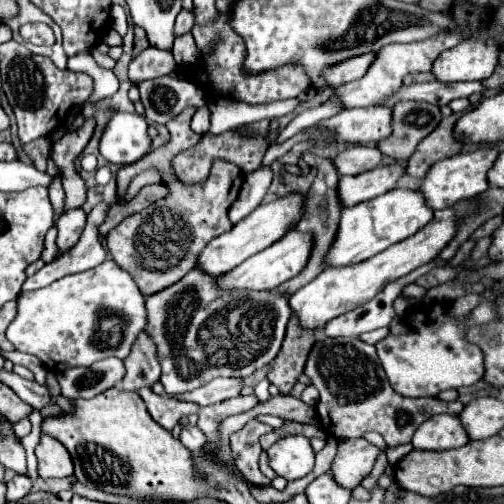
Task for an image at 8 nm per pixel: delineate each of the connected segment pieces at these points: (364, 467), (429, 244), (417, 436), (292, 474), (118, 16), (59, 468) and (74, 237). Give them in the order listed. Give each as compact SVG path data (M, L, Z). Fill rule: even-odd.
M357 438L357 440L341 440L337 448L337 456L331 464L333 478L343 488L357 488L361 480L371 472L373 462L381 450L371 442Z
M461 200L461 202L453 204L451 208L437 210L433 220L427 226L423 226L411 238L389 246L385 252L379 252L379 254L375 254L373 258L369 258L369 260L365 260L361 264L323 270L313 282L303 286L301 290L297 290L289 298L289 306L291 306L293 314L299 318L301 328L305 328L305 330L325 328L325 324L329 320L333 320L335 316L341 316L341 314L365 304L375 294L379 294L389 282L409 274L411 270L415 270L415 268L419 268L419 266L423 266L423 264L427 264L431 260L435 260L437 254L441 252L441 248L455 236L457 218L469 214L471 208L473 208L473 204L469 204L469 200Z
M441 414L429 418L417 432L413 434L415 450L453 450L467 444L467 434L457 416Z
M295 434L277 440L269 450L269 466L285 480L303 478L313 470L315 452L309 438Z
M118 5L111 6L111 28L113 28L122 38L128 30L127 13L125 9Z
M41 436L37 448L35 448L35 456L37 456L37 470L41 478L65 478L73 474L73 462L71 456L67 452L67 448L57 442L51 436Z
M75 208L73 212L65 212L61 214L61 218L57 220L57 230L59 230L59 236L57 236L57 246L61 252L69 250L81 236L83 228L85 228L85 220L87 220L87 214L83 208Z

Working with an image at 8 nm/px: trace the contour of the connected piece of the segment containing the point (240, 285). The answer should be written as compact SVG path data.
M291 230L289 234L285 234L281 240L271 244L269 248L247 258L243 264L235 266L231 272L219 276L217 288L225 290L225 292L231 292L231 290L273 290L279 284L291 280L295 274L301 272L301 268L305 266L305 262L309 258L309 250L311 250L311 236Z

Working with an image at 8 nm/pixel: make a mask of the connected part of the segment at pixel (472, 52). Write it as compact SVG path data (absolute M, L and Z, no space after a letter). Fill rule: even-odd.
M465 40L457 48L445 50L433 62L433 74L439 82L469 82L485 80L493 74L497 64L497 44Z

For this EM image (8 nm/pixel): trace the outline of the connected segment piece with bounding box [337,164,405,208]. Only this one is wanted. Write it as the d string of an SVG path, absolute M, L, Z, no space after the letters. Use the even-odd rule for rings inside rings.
M399 164L379 166L375 170L357 174L357 176L341 176L337 190L339 202L343 208L351 208L365 200L373 200L395 188L395 182L405 174Z

